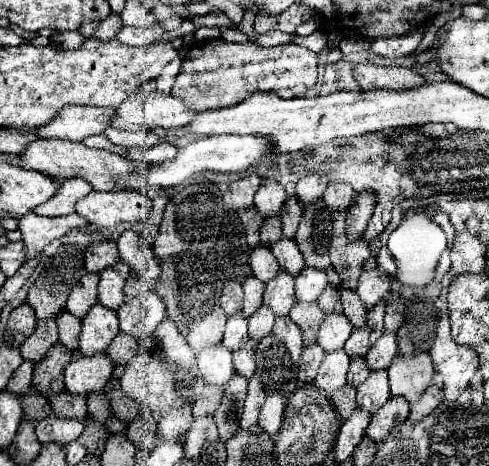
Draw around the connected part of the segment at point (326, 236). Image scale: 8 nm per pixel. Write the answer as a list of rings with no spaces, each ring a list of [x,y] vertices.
[[[316,200],[304,208],[300,228],[296,232],[296,244],[304,256],[306,266],[326,270],[330,266],[330,240],[332,240],[332,216],[324,210],[324,202]]]

